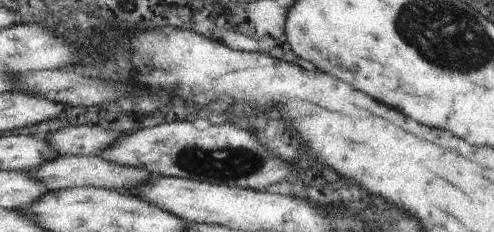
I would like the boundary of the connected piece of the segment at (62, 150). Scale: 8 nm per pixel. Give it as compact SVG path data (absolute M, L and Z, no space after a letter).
M99 125L69 126L47 133L43 139L61 155L99 156L102 149L112 146L123 132L106 131Z

